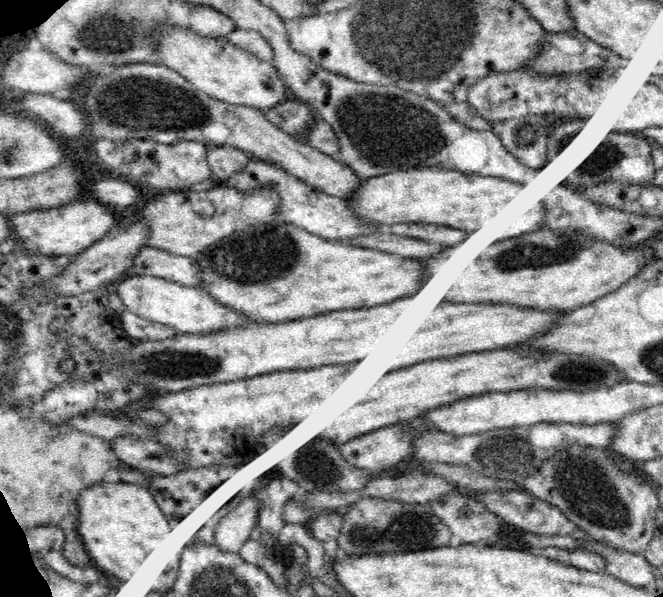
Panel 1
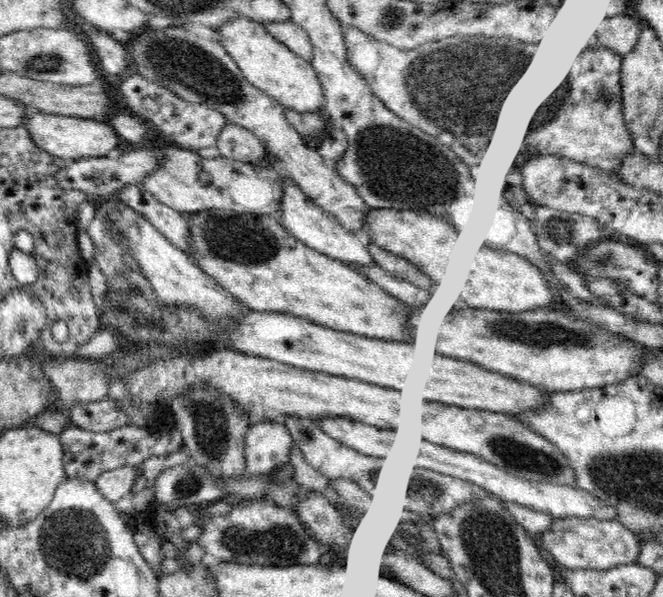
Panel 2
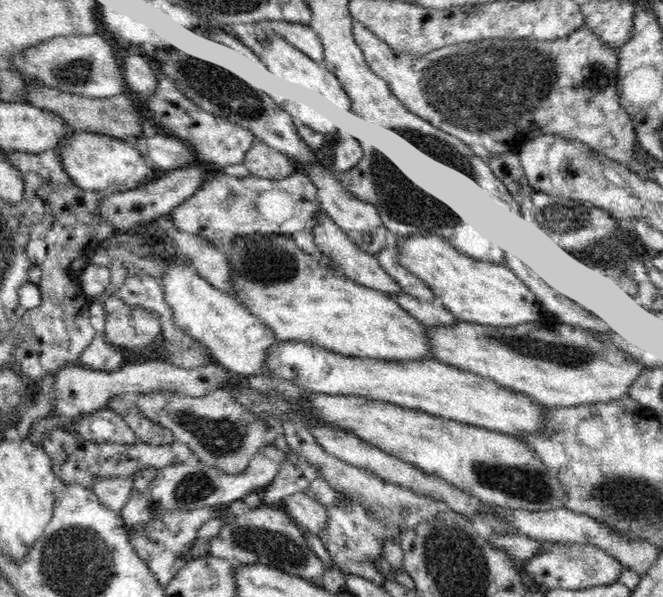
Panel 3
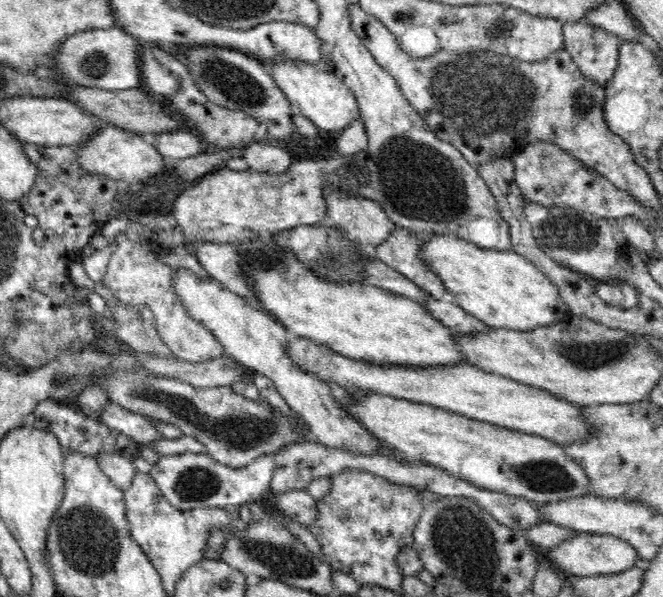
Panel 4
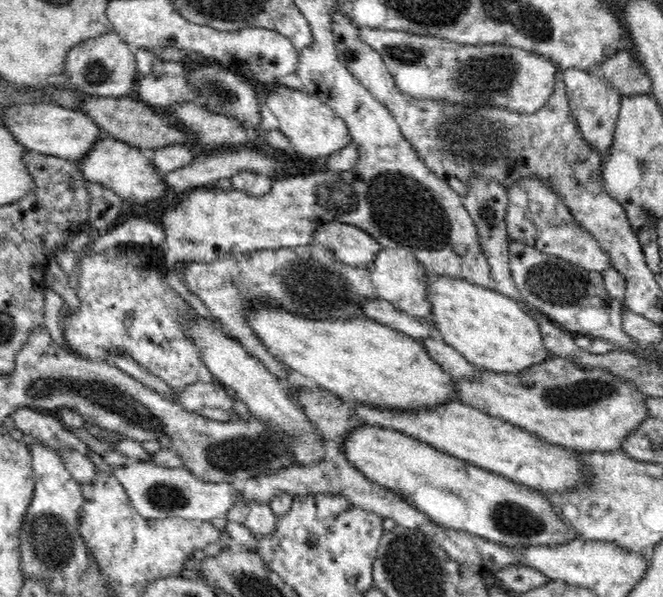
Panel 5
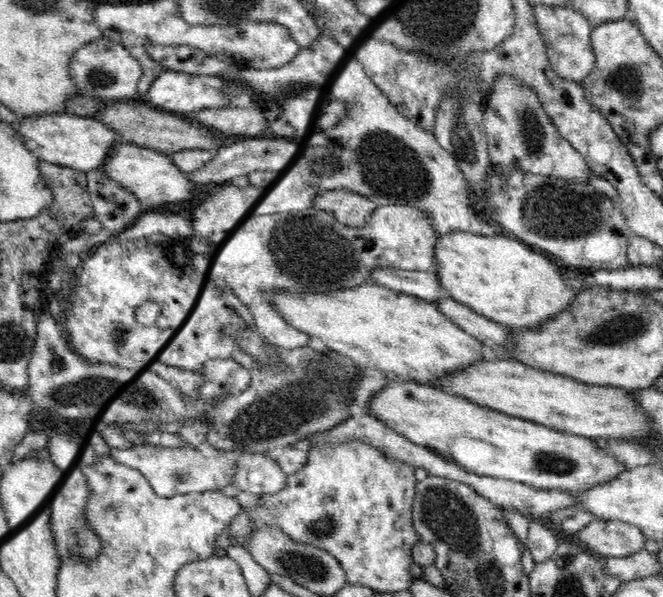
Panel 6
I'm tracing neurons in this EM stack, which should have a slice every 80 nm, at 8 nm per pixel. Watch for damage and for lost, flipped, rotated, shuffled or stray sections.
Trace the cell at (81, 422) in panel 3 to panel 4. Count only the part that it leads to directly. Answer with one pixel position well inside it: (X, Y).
(119, 418)

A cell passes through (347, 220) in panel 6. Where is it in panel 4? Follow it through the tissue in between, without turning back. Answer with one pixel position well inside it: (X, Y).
(363, 221)

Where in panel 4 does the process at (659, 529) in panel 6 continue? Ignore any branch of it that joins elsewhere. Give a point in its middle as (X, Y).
(646, 531)

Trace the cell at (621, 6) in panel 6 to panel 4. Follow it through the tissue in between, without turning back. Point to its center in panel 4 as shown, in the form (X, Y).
(612, 16)

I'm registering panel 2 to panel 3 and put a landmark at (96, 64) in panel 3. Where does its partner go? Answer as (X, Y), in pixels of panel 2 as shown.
(82, 55)

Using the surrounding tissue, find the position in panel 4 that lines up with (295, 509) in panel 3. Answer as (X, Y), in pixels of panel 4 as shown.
(296, 515)

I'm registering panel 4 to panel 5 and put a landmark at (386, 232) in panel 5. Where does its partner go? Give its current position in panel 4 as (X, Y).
(403, 206)

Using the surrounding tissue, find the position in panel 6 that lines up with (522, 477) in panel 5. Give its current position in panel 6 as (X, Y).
(547, 420)

